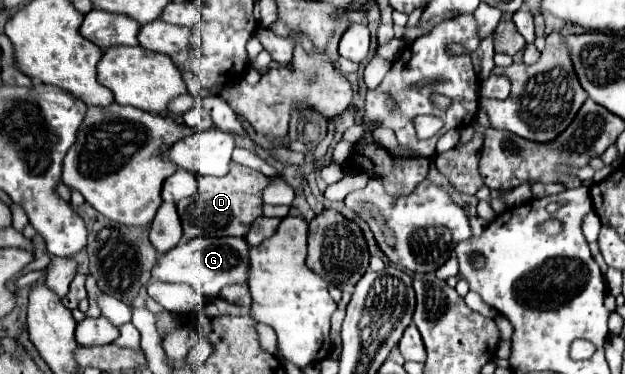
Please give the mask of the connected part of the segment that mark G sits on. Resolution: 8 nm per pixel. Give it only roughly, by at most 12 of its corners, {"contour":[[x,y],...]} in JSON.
{"contour":[[193,238],[161,254],[153,278],[201,296],[243,284],[243,238]]}

